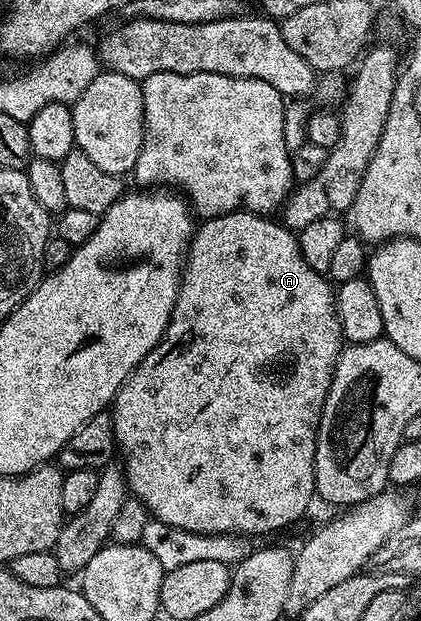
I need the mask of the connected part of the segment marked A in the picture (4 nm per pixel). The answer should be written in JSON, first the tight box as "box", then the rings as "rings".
{"box":[109,211,345,535],"rings":[[[240,211],[238,213],[222,213],[219,217],[206,218],[196,228],[191,243],[187,247],[187,256],[183,267],[183,276],[179,282],[179,294],[177,295],[177,303],[171,312],[171,318],[167,324],[167,334],[165,334],[157,343],[157,347],[153,347],[153,351],[149,351],[149,355],[145,355],[145,359],[141,359],[141,363],[131,374],[125,379],[123,386],[119,388],[119,394],[115,397],[113,404],[110,406],[109,412],[113,419],[113,427],[115,428],[115,444],[118,452],[121,454],[121,468],[127,478],[127,487],[130,496],[136,497],[144,507],[148,514],[154,520],[161,523],[169,523],[169,527],[177,527],[181,531],[193,531],[194,533],[230,533],[232,535],[252,535],[251,533],[275,533],[278,529],[283,529],[286,525],[291,525],[294,521],[299,521],[307,513],[307,508],[311,505],[311,500],[316,500],[315,491],[315,440],[319,434],[319,420],[321,419],[321,411],[323,404],[327,398],[327,392],[331,386],[331,380],[335,374],[335,361],[339,358],[339,354],[345,348],[343,332],[341,331],[341,323],[339,316],[335,310],[335,289],[332,282],[326,276],[317,271],[313,271],[313,267],[309,267],[309,263],[305,263],[305,255],[301,255],[301,247],[299,246],[299,238],[286,225],[278,220],[272,219],[267,215],[257,213],[249,213]]]}

